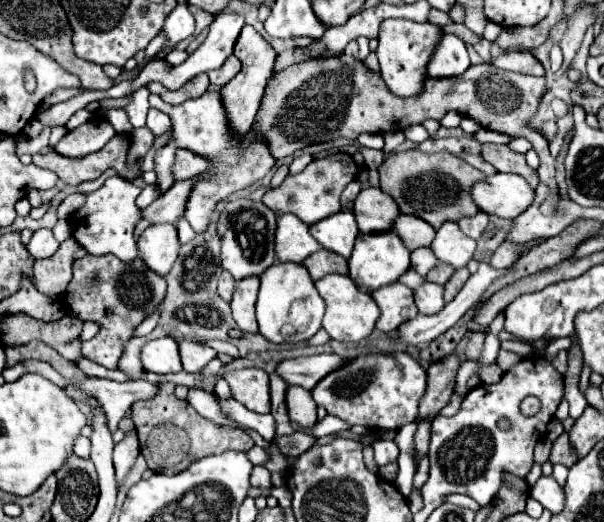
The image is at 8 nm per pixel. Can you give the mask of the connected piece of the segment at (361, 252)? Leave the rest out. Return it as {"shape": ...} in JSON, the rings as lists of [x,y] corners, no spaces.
{"shape":[[[391,230],[379,232],[379,234],[359,232],[347,264],[349,264],[349,278],[355,282],[355,286],[361,292],[371,294],[375,288],[381,288],[385,284],[393,284],[399,280],[399,276],[409,268],[409,250],[405,248],[405,244],[401,244],[401,238]]]}

